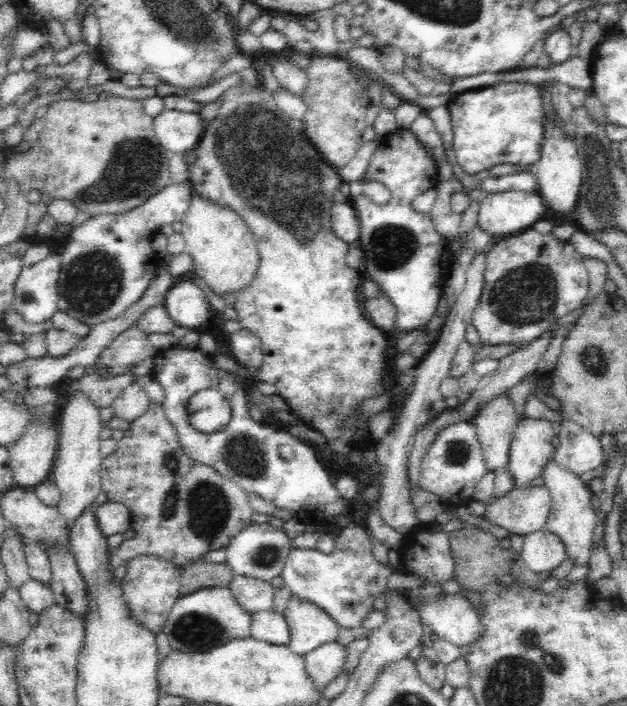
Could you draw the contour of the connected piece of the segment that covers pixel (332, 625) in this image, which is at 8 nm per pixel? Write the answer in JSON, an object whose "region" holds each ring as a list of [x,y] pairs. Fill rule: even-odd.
{"region":[[[292,594],[283,613],[290,627],[291,652],[306,655],[321,644],[336,641],[341,626],[322,608]]]}

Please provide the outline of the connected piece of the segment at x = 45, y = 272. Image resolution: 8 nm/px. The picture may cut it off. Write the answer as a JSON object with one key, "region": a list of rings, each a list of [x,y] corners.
{"region":[[[54,253],[36,264],[24,266],[14,284],[14,308],[28,322],[44,322],[58,308],[60,256]]]}

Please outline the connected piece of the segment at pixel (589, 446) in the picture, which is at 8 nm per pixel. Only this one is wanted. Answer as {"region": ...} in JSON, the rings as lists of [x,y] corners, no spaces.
{"region":[[[563,417],[556,434],[560,438],[560,444],[554,450],[551,460],[559,464],[560,468],[579,476],[605,462],[600,440],[581,426],[566,421]]]}

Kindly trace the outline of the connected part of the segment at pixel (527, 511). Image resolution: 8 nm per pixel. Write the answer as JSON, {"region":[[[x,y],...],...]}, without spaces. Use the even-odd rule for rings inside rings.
{"region":[[[543,486],[513,488],[484,510],[481,518],[513,534],[527,535],[541,530],[552,511],[550,489]]]}

